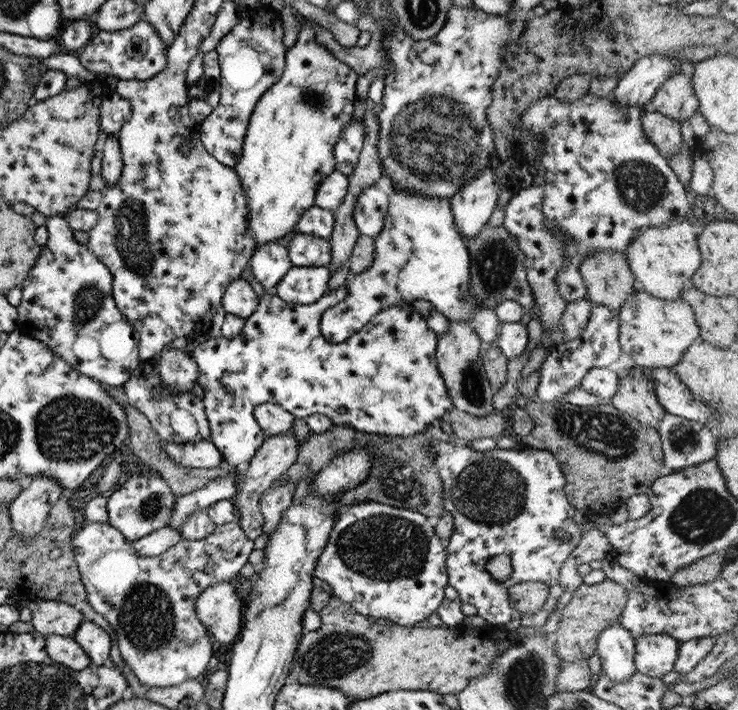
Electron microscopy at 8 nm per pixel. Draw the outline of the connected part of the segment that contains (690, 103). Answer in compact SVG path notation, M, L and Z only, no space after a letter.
M678 72L656 91L649 106L656 112L683 123L699 112L699 100L689 73Z

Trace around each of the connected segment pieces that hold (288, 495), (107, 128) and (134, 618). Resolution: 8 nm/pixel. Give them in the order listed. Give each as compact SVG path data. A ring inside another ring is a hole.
M284 481L261 497L260 510L264 517L263 527L266 534L276 529L282 519L282 513L293 504L295 488L296 485L292 481Z
M114 92L103 94L100 106L100 126L104 135L117 135L130 118L132 107L128 99Z
M87 520L82 528L76 530L72 546L80 578L87 592L87 602L114 629L122 658L142 685L152 688L176 686L195 679L206 670L214 652L210 634L196 615L195 604L200 594L212 584L234 581L236 574L248 562L250 552L254 550L253 541L246 538L236 520L216 525L214 531L204 539L182 539L155 557L138 554L125 536L109 522Z

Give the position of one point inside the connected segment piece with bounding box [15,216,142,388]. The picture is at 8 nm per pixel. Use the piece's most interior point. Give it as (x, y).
(66, 300)

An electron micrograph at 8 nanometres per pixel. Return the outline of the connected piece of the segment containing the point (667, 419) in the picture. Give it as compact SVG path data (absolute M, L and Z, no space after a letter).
M666 412L656 430L666 471L684 469L717 455L718 442L705 424Z

